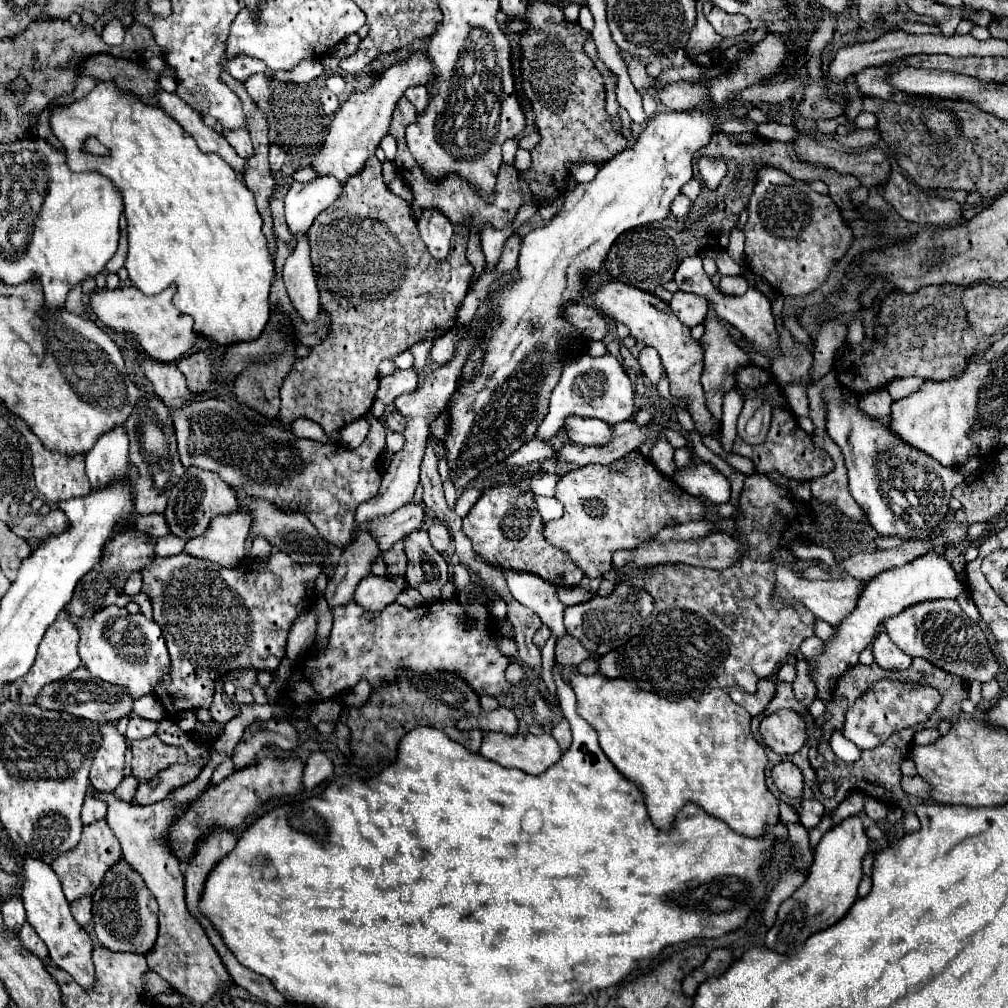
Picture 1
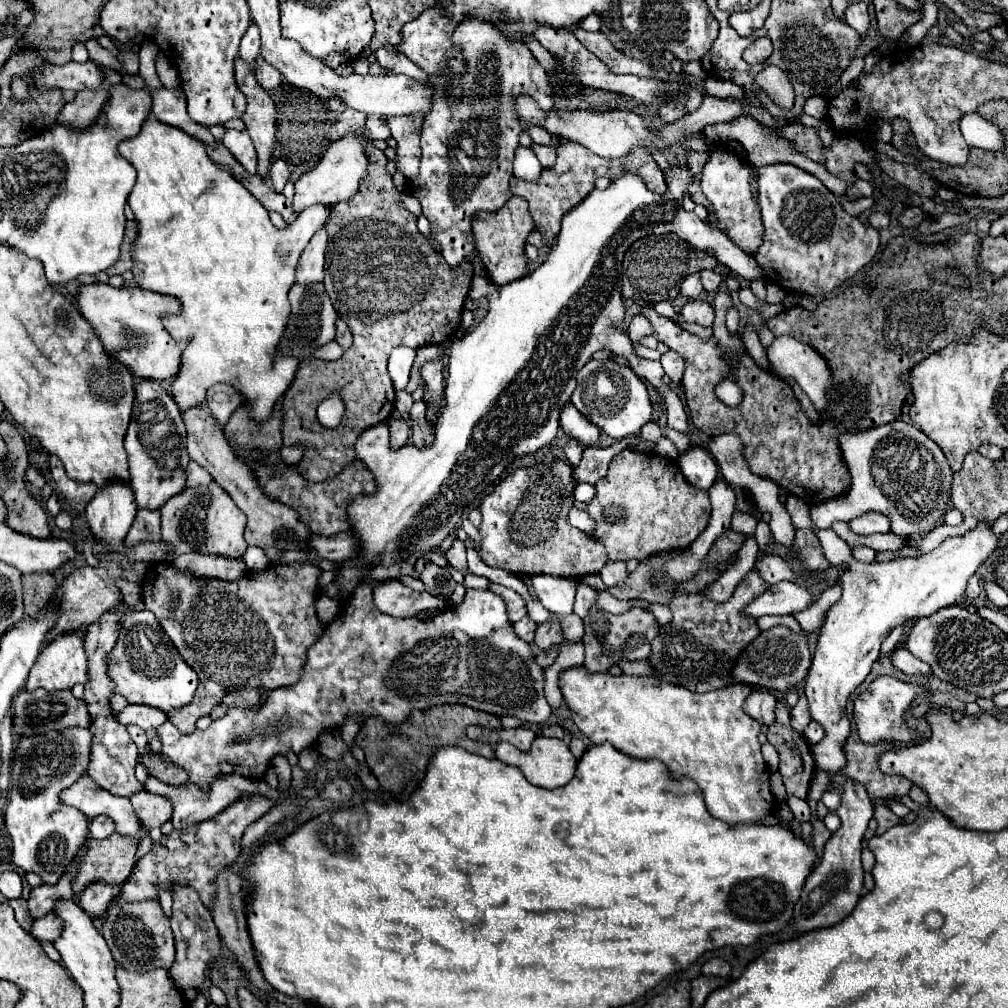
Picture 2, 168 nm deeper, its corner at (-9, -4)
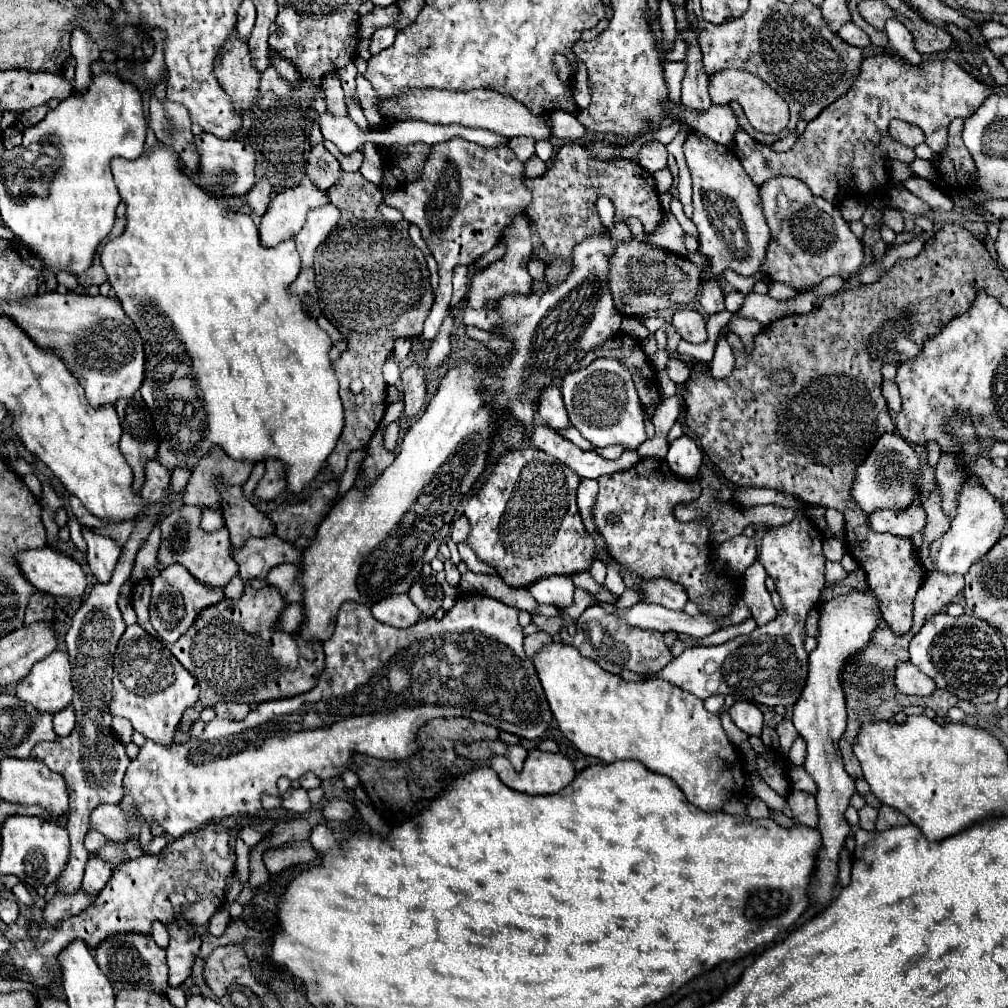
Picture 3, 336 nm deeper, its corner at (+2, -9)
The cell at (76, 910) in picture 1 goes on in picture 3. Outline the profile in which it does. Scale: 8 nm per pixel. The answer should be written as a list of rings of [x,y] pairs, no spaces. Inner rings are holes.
[[[100,857],[88,859],[86,873],[82,879],[82,889],[90,901],[94,901],[94,897],[98,897],[100,889],[108,883],[110,875],[112,875],[112,867],[108,863],[104,863]]]

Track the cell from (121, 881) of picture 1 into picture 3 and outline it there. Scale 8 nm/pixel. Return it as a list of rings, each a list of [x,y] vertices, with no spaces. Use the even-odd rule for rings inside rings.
[[[118,933],[104,939],[96,949],[96,963],[112,983],[116,991],[120,989],[152,989],[158,993],[166,993],[168,989],[168,967],[166,967],[166,951],[156,945],[156,941],[144,933]]]

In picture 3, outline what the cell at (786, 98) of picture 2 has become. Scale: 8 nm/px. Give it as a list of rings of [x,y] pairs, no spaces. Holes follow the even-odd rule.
[[[726,69],[726,71],[712,75],[708,93],[714,105],[728,105],[732,101],[740,103],[750,125],[762,133],[780,133],[788,125],[788,103],[776,91],[772,91],[766,81],[760,81],[760,77],[748,71]]]

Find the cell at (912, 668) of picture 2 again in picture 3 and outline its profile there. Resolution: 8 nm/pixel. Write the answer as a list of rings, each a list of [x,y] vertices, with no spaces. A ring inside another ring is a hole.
[[[900,661],[900,665],[896,665],[894,679],[896,687],[904,695],[930,695],[936,689],[934,681],[920,673],[910,661]]]

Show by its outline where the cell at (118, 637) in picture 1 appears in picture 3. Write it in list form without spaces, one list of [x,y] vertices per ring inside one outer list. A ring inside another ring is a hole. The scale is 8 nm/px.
[[[138,623],[126,627],[116,655],[114,667],[120,667],[120,653],[122,653],[122,677],[112,679],[112,701],[110,713],[126,717],[136,731],[144,737],[170,745],[172,733],[180,723],[182,713],[198,701],[198,683],[196,679],[178,663],[178,659],[166,649],[166,645],[146,633]]]

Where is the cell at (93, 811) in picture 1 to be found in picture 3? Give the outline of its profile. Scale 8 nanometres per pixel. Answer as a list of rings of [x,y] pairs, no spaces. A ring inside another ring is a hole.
[[[88,831],[88,833],[86,833],[84,845],[86,845],[86,849],[88,849],[90,855],[96,853],[104,843],[106,843],[106,837],[104,837],[102,833],[96,833],[96,831]]]

